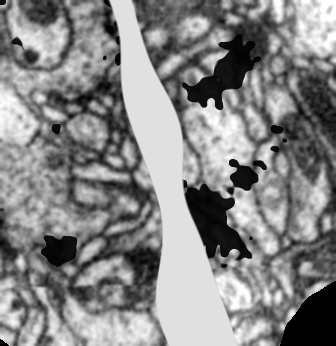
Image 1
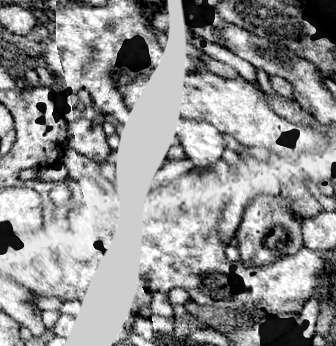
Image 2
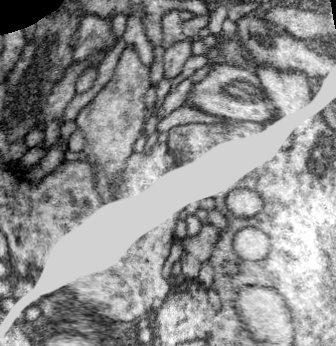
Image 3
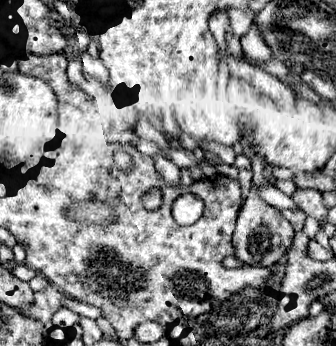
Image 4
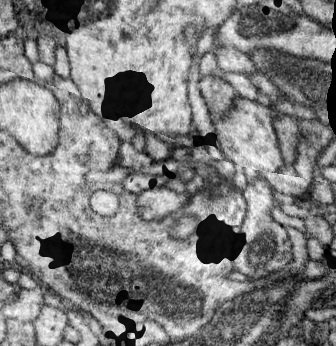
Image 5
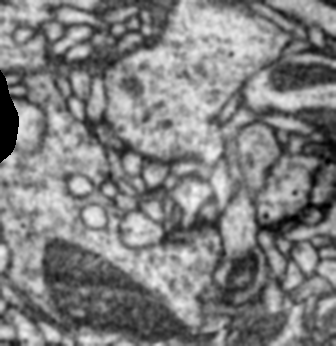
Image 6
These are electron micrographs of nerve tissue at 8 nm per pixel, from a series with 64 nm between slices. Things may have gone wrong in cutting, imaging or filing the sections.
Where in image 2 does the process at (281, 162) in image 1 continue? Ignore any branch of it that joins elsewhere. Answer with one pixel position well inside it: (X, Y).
(281, 86)

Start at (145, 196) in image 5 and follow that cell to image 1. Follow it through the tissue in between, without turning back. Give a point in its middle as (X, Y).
(87, 130)

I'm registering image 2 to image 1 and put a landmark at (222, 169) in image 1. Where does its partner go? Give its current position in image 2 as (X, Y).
(235, 119)

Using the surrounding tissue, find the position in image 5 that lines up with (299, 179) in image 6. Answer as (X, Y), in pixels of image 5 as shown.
(271, 135)

